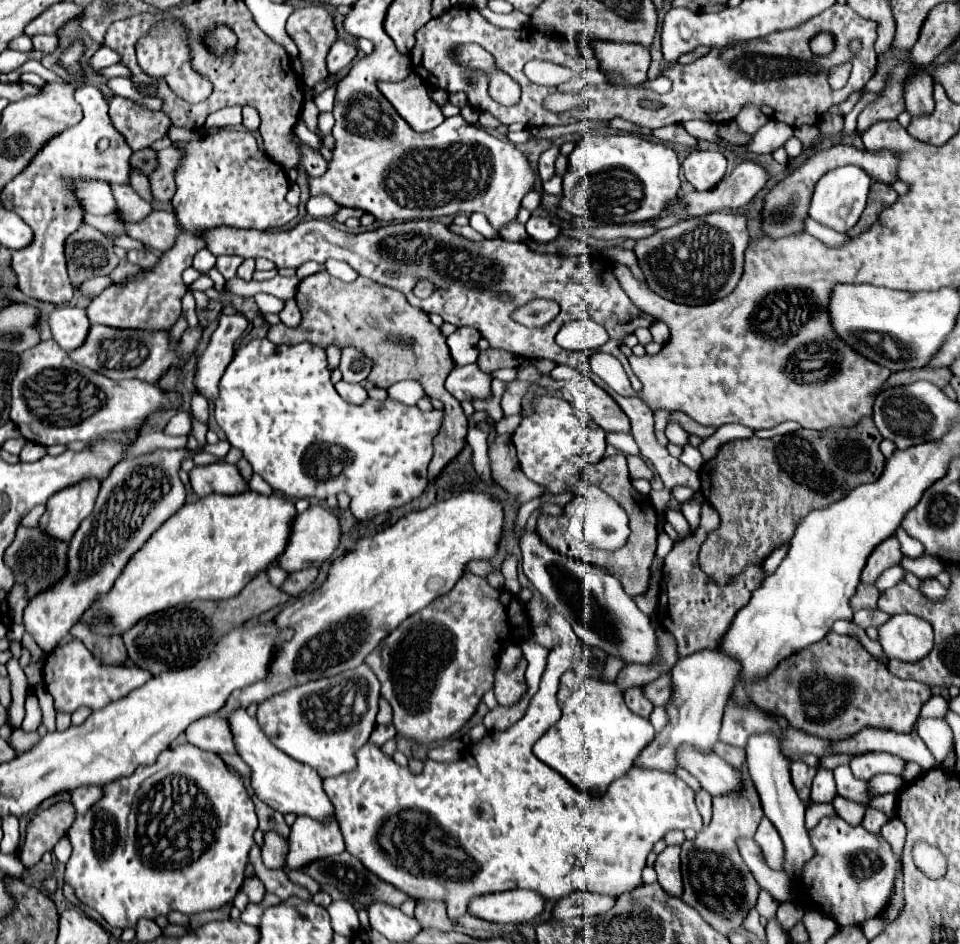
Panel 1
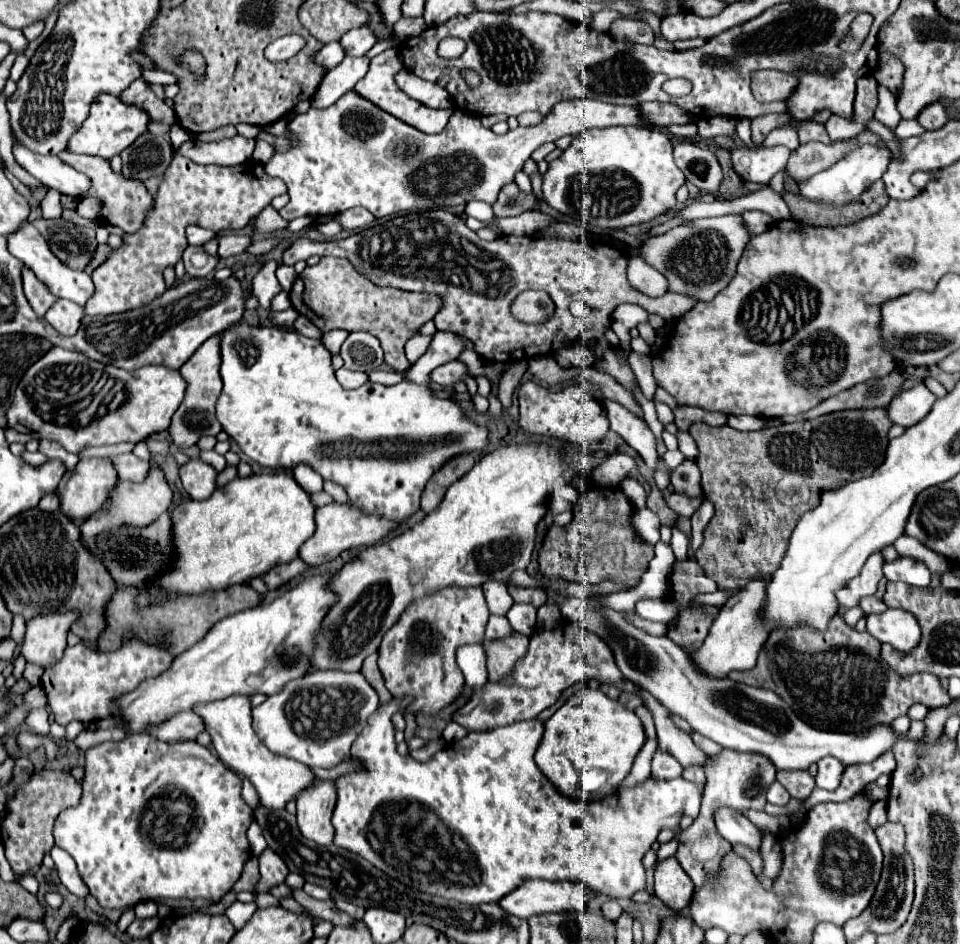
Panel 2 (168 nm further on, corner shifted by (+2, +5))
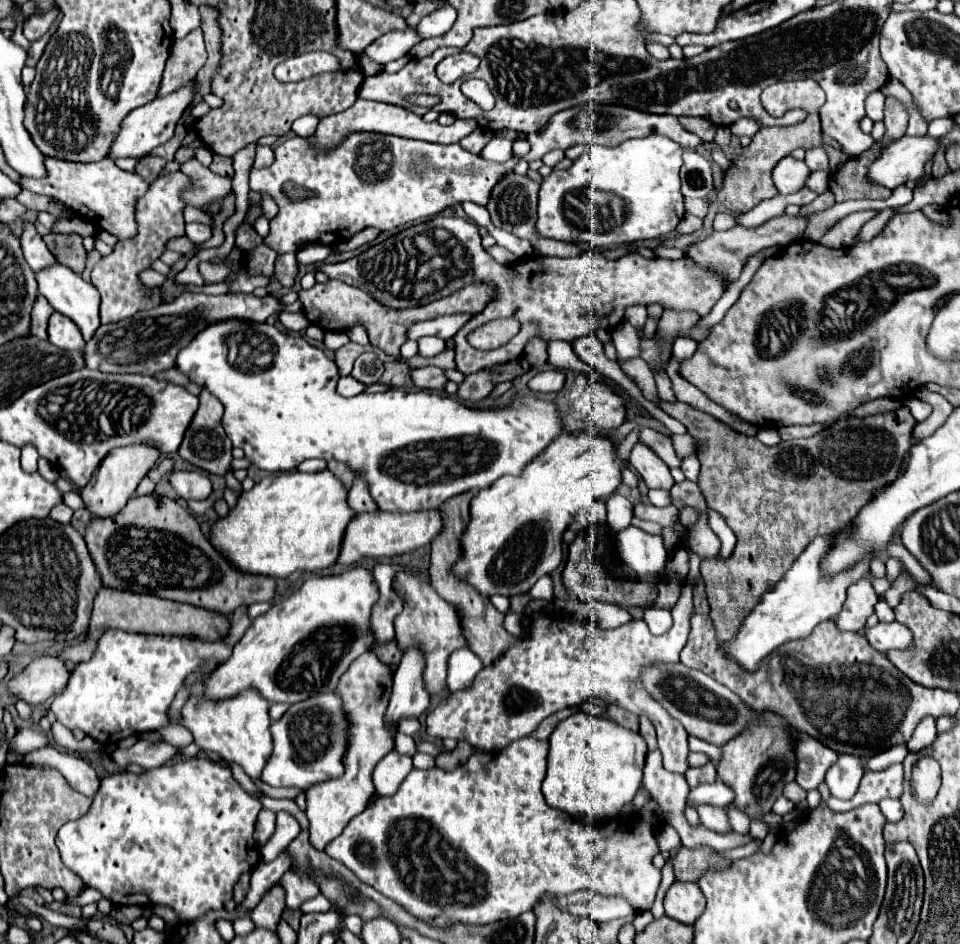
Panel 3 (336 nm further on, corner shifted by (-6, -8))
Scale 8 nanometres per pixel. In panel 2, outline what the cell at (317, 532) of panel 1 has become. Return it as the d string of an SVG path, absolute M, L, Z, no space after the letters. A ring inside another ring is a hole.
M330 503L324 507L316 507L316 531L314 535L300 547L298 557L312 567L318 567L326 561L336 559L342 551L358 547L358 545L374 545L378 543L384 535L388 535L394 527L396 521L388 521L384 517L376 517L376 515L362 515L360 509L352 507L352 505L340 505L340 503Z

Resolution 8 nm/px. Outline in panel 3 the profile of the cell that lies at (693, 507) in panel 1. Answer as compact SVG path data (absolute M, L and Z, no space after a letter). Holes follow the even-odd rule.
M686 580L686 584L682 586L682 596L680 596L678 604L672 610L674 624L662 636L650 634L644 620L630 620L624 626L618 626L614 630L602 630L594 622L588 622L586 626L580 626L580 624L564 620L564 618L560 618L556 614L534 614L530 624L528 624L528 632L518 642L514 642L514 646L510 646L510 650L506 650L502 654L502 658L494 660L490 666L484 666L476 674L474 682L468 688L448 694L428 714L426 732L430 736L434 736L434 738L466 740L472 746L478 746L478 748L484 748L484 750L502 750L510 742L528 736L550 714L554 714L558 710L564 710L564 708L570 708L570 706L578 706L578 704L586 702L588 698L598 696L606 704L616 704L616 706L622 706L628 712L648 716L650 722L656 728L656 734L658 734L658 748L662 752L664 768L668 772L684 774L686 768L688 768L686 756L690 752L688 750L688 734L682 728L682 724L678 720L674 720L646 692L646 688L642 684L642 670L652 666L654 662L662 662L662 664L678 662L680 650L684 648L684 644L688 640L692 610L694 610L694 606L692 606L692 582Z

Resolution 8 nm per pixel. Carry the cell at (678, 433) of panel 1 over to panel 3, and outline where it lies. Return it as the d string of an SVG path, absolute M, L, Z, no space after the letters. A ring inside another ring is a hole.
M632 358L632 360L624 360L620 364L620 368L626 372L626 376L630 376L642 390L642 394L650 400L650 402L658 402L658 392L654 386L654 376L650 374L650 366L646 366L646 362L642 358Z

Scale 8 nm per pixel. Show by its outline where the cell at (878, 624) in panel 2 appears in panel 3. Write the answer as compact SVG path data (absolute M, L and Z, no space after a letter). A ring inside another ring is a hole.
M878 622L874 628L866 628L864 630L864 638L878 652L888 652L892 648L904 650L912 642L910 630L906 630L906 626L902 626L898 622L892 622L892 624Z

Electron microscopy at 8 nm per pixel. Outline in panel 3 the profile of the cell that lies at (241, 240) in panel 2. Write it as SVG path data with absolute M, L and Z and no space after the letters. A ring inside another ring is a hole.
M186 206L183 215L185 222L200 222L213 228L213 218L197 208Z

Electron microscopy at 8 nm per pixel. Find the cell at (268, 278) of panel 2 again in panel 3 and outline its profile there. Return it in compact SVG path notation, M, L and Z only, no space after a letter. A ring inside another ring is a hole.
M284 311L280 313L279 320L285 328L296 332L308 328L311 324L302 312L289 313Z

